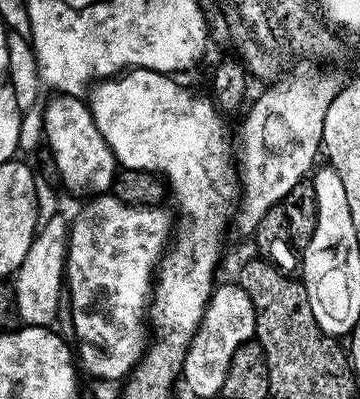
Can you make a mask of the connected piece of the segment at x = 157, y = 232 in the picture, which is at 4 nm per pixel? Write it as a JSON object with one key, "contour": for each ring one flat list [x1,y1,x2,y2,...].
{"contour":[[110,194,88,199,84,204,87,205,76,214,75,220,73,216,70,221,65,273,65,292,69,300,71,296,71,328,79,339,77,360,84,373,87,371,99,380,122,381,130,377,147,350,149,301,159,261,173,236,173,216,166,212,166,207,129,206]]}

